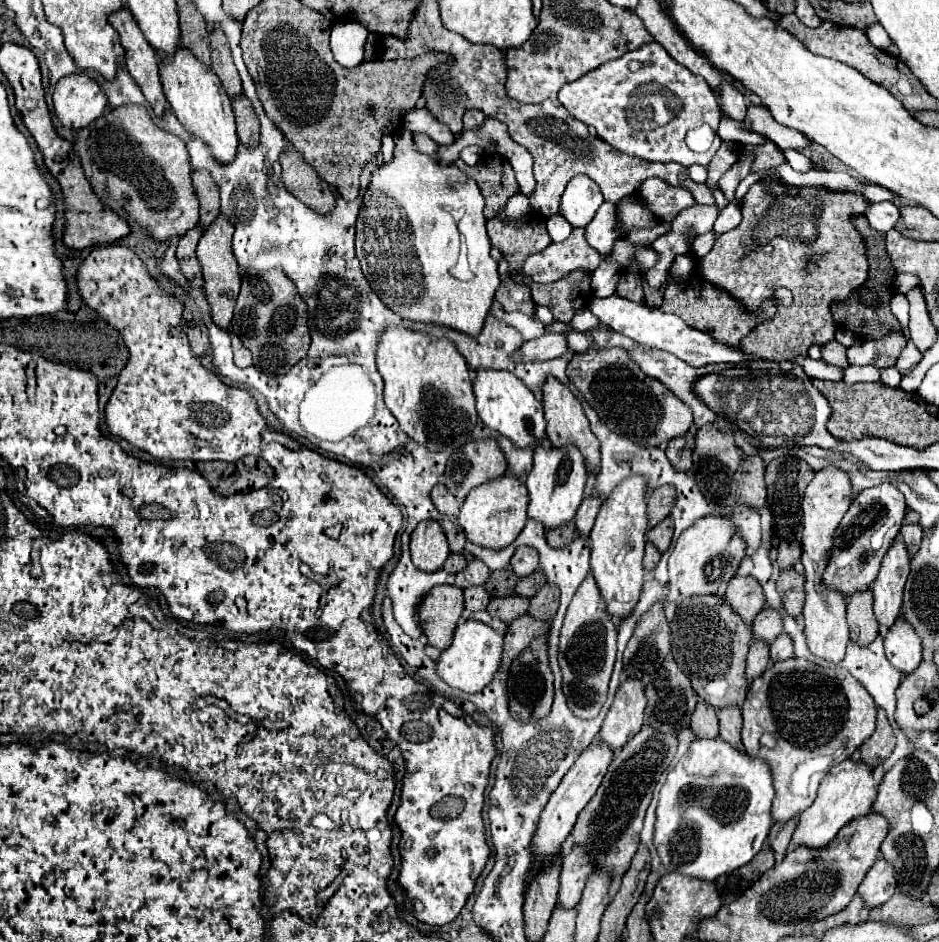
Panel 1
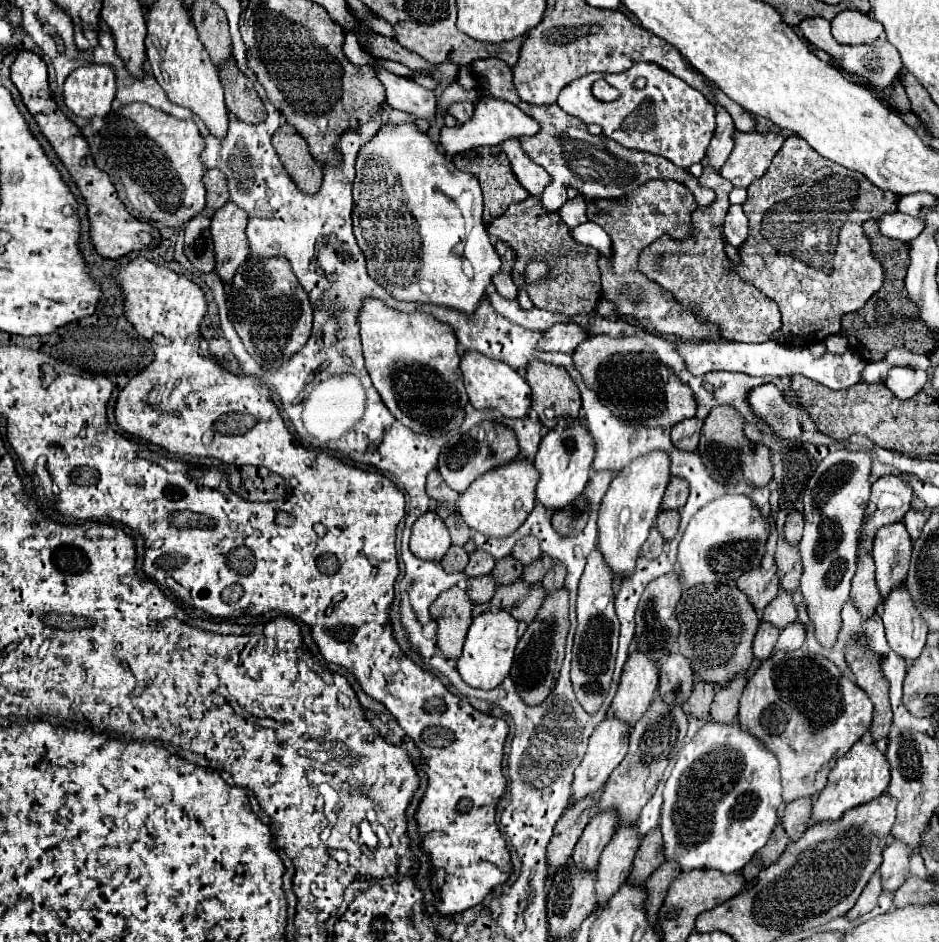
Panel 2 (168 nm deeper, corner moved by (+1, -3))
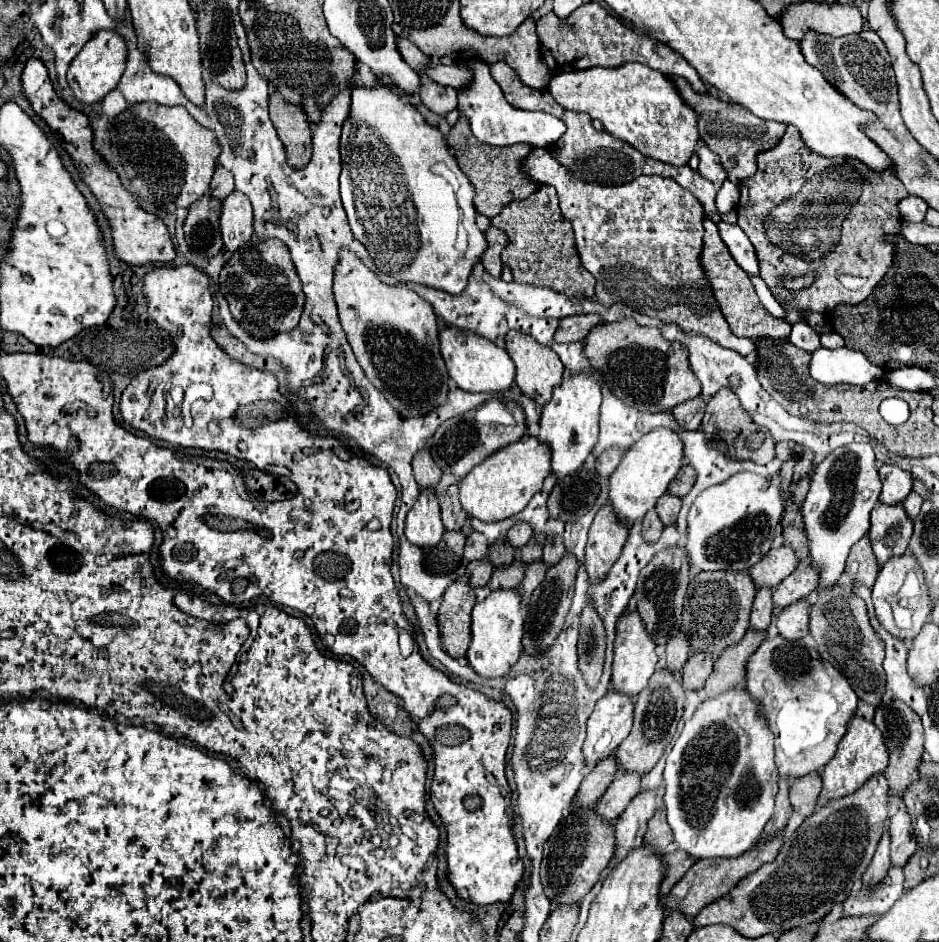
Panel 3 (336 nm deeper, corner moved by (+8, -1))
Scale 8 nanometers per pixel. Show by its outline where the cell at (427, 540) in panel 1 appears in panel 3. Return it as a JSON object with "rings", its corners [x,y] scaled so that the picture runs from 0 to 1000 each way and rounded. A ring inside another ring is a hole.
{"rings":[[[448,521],[444,534],[433,545],[431,568],[444,581],[461,581],[472,570],[472,555],[468,547],[468,534],[461,521]]]}

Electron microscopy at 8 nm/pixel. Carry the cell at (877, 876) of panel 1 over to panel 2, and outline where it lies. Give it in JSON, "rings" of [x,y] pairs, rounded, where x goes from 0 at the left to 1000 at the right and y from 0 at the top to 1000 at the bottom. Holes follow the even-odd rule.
{"rings":[[[952,891],[941,901],[941,914],[937,918],[937,927],[939,927],[939,942],[944,946],[954,946],[965,935],[969,903],[971,901],[958,891]]]}

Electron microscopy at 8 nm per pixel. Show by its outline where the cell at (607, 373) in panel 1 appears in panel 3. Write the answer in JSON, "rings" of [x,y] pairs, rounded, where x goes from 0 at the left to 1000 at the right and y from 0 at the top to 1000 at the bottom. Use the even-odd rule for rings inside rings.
{"rings":[[[674,339],[640,343],[627,351],[621,373],[629,392],[638,396],[649,415],[674,432],[681,432],[681,436],[715,436],[747,417],[747,407],[734,392],[729,370],[725,364],[708,362],[700,347],[683,347]]]}

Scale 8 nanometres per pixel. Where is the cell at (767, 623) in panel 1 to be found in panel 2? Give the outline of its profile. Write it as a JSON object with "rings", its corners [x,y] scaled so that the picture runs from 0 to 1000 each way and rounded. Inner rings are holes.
{"rings":[[[831,627],[826,636],[814,646],[814,659],[820,659],[824,663],[831,663],[835,668],[839,661],[850,657],[850,646],[846,640],[846,632],[841,627]]]}

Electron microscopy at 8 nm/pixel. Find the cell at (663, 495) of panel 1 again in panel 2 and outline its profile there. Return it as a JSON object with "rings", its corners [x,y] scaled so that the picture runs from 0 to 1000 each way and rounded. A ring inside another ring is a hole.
{"rings":[[[716,506],[711,519],[709,519],[709,525],[707,525],[707,532],[705,532],[705,540],[724,540],[728,538],[731,530],[733,530],[733,511],[731,508],[724,508],[724,506]]]}

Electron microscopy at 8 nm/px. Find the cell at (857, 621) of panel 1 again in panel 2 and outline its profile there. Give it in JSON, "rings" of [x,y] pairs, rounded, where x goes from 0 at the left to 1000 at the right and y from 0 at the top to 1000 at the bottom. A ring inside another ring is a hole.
{"rings":[[[918,587],[914,591],[914,606],[907,615],[907,627],[905,627],[905,634],[918,653],[931,651],[937,640],[937,627],[933,623],[931,606],[933,606],[933,602],[931,602],[929,589]]]}

